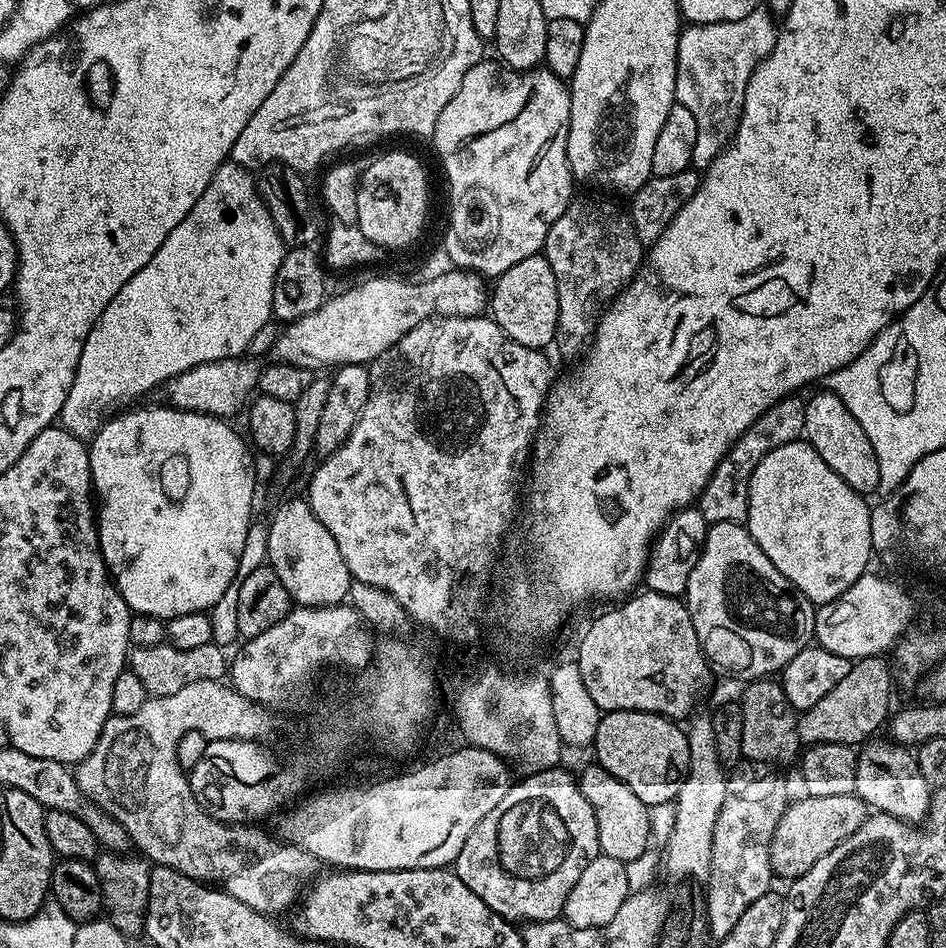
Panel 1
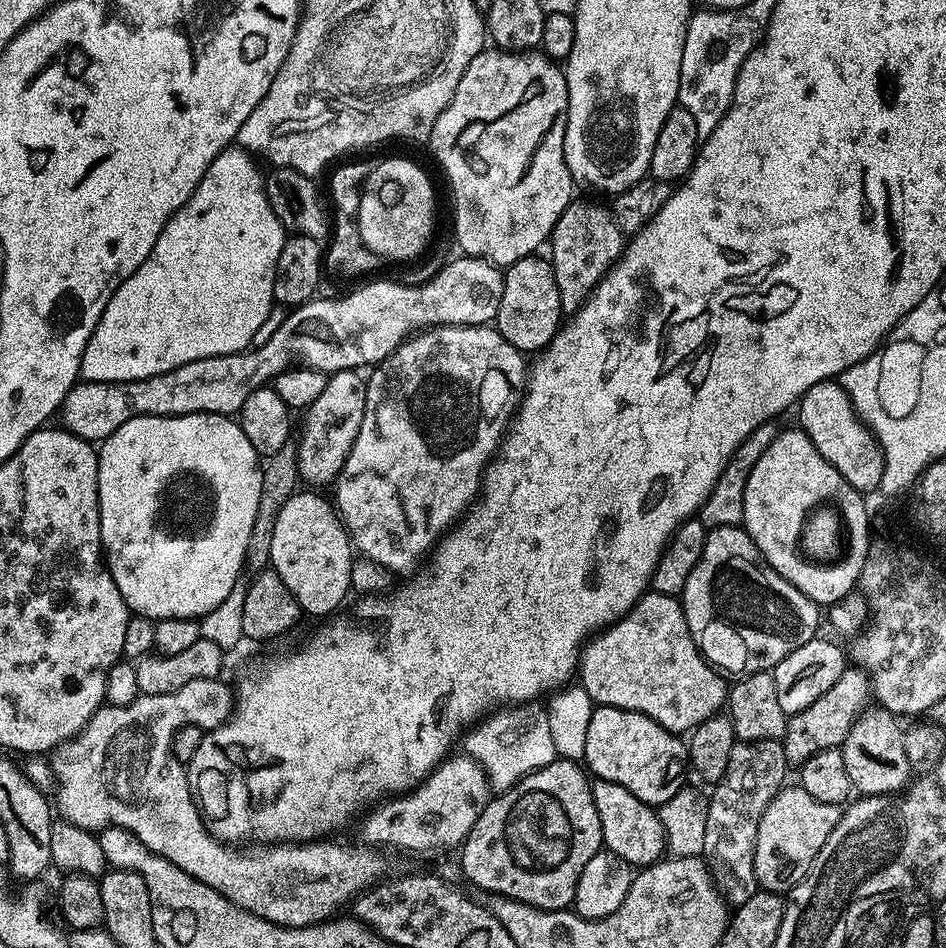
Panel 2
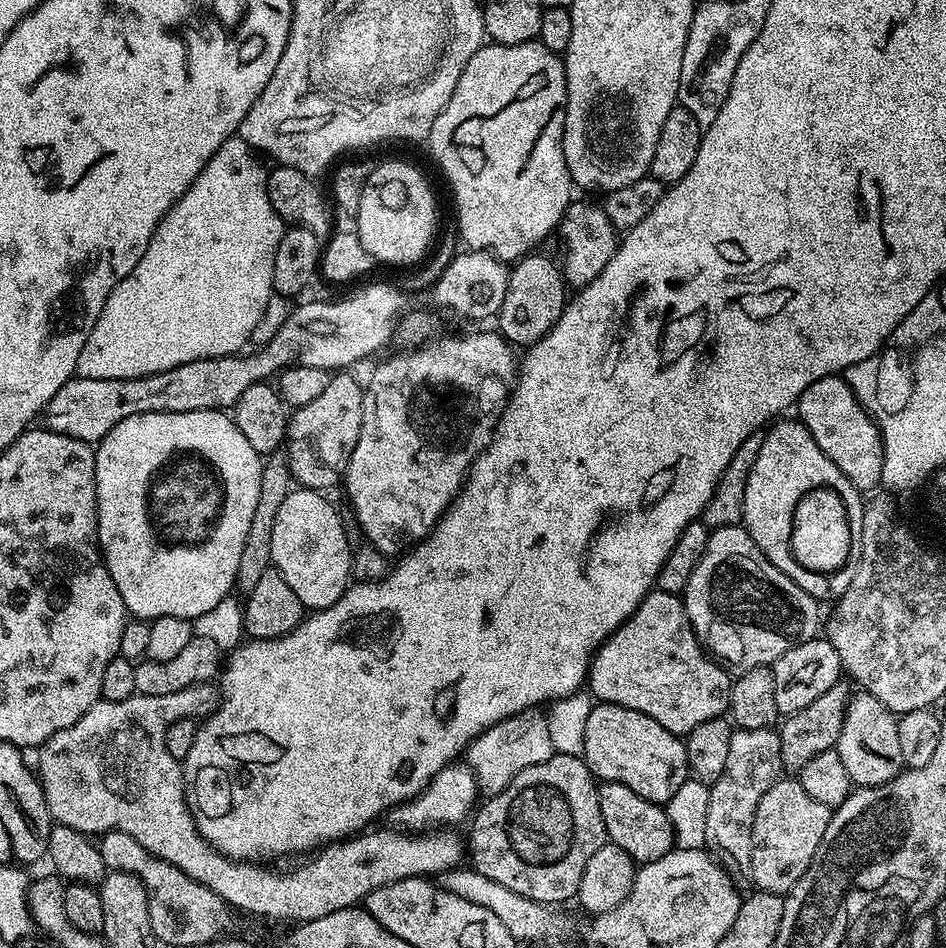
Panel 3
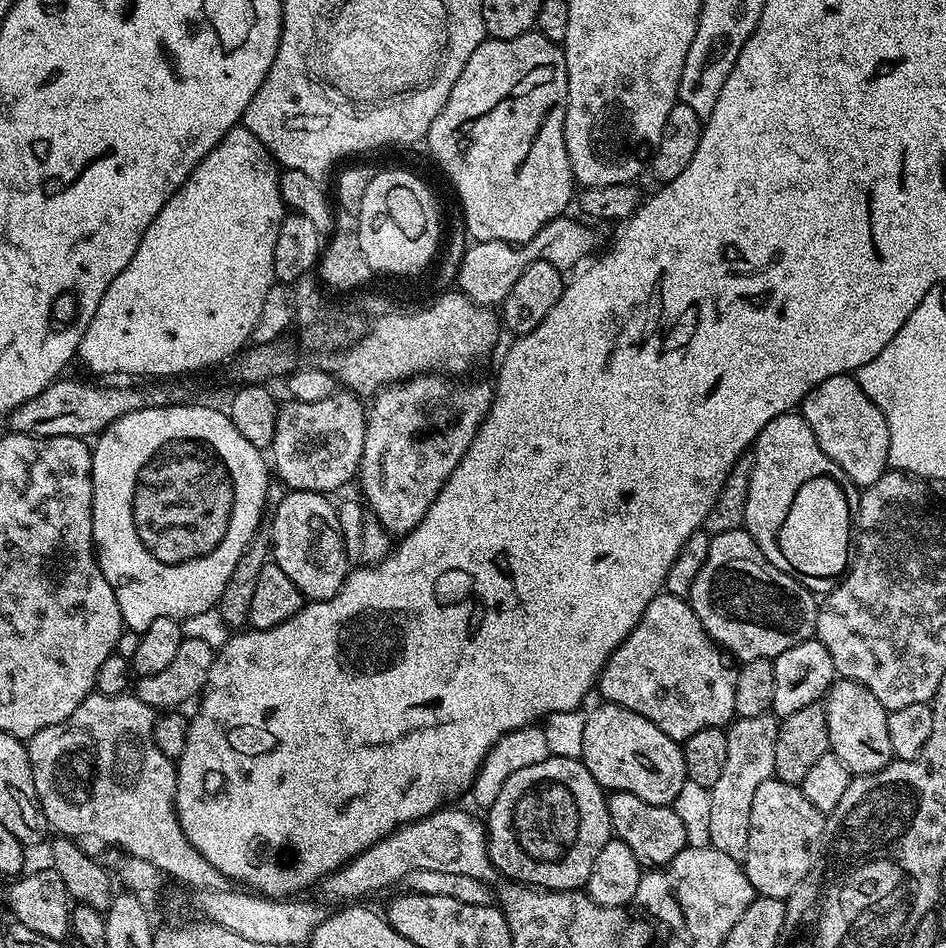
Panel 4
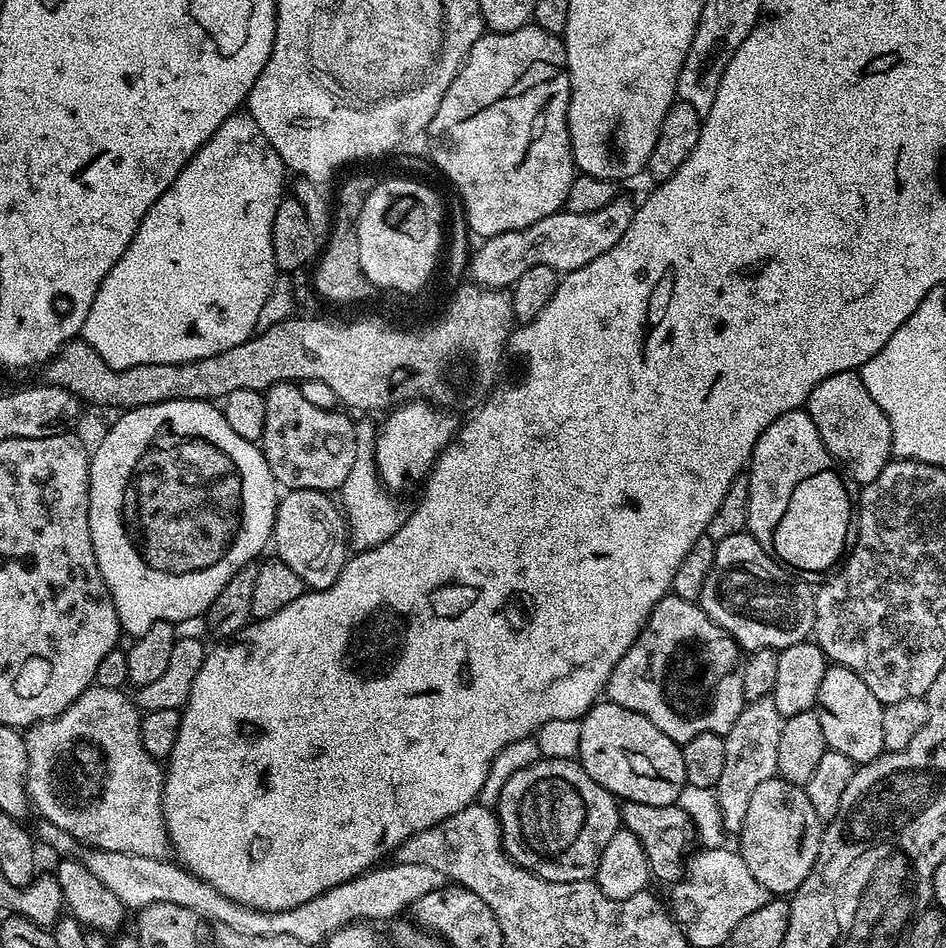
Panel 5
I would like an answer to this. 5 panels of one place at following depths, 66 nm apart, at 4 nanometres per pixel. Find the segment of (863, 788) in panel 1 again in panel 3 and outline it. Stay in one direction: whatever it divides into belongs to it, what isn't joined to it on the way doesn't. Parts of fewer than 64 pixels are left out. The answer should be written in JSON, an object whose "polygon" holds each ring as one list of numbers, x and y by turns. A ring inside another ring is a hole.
{"polygon":[[857,691,848,702,848,709,842,722,842,734,835,749,838,758,846,765,846,774,850,774,853,785,873,788,890,782,899,776,905,767,902,749,898,742,898,716,878,698,868,692]]}

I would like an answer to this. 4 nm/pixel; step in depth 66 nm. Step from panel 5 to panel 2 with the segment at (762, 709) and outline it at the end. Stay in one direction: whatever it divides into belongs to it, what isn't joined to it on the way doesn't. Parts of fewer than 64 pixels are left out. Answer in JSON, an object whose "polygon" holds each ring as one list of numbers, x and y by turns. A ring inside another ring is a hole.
{"polygon":[[765,740,758,744,737,742,730,754,730,766,726,766,726,774,720,783,711,789,712,801,706,804,706,842,702,853,711,874,712,883,725,905,735,906,746,902,758,890,754,872,754,854,758,838,759,823,767,807,770,806,781,788,785,787,784,775,790,771,787,758,784,757,783,743,775,740]]}

